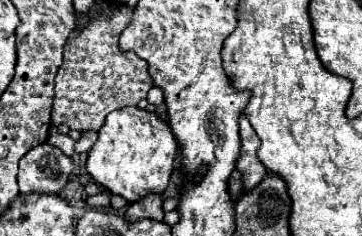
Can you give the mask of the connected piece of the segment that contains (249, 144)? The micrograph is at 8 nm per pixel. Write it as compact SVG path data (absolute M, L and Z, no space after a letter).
M245 115L239 117L239 129L241 129L243 147L241 147L241 157L237 159L237 169L243 173L245 191L249 191L265 177L267 169L265 169L265 165L257 157L259 137L257 137L255 129L249 125L249 119Z

